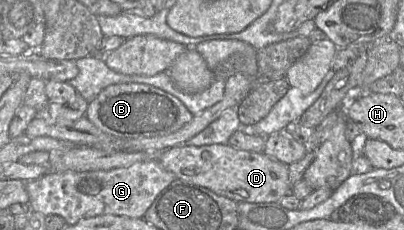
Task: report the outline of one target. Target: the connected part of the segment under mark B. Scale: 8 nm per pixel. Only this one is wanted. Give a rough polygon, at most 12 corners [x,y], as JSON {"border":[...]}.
{"border":[[141,83],[112,84],[86,117],[121,138],[169,135],[194,115]]}

